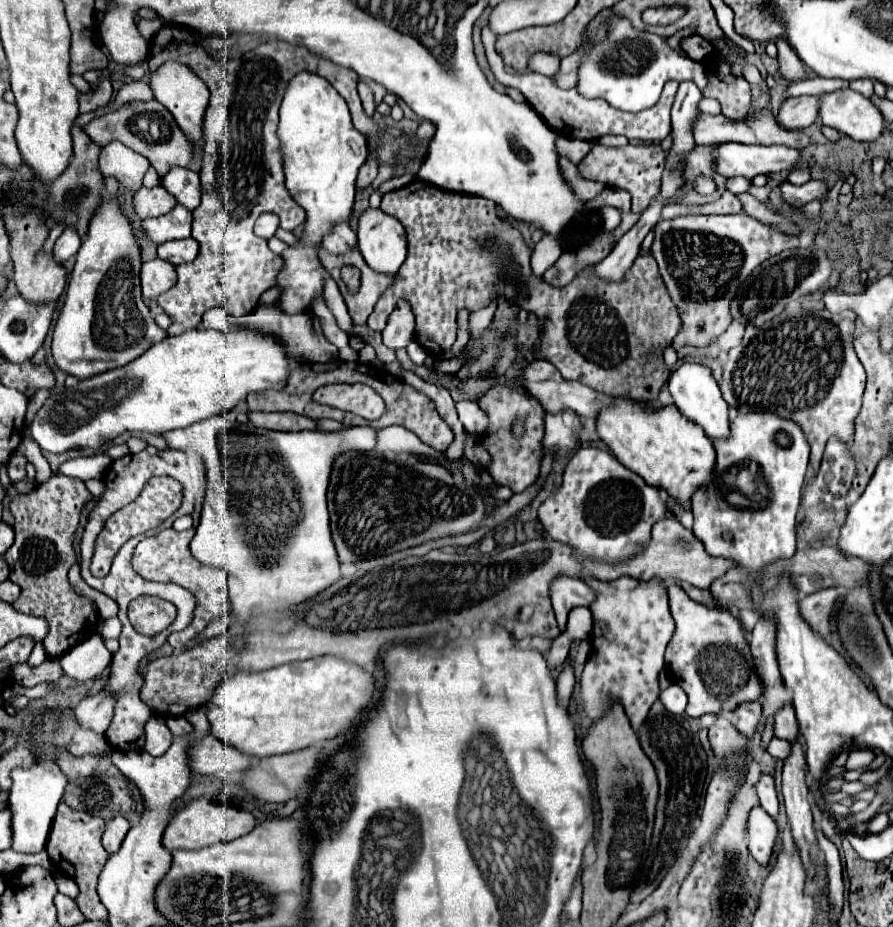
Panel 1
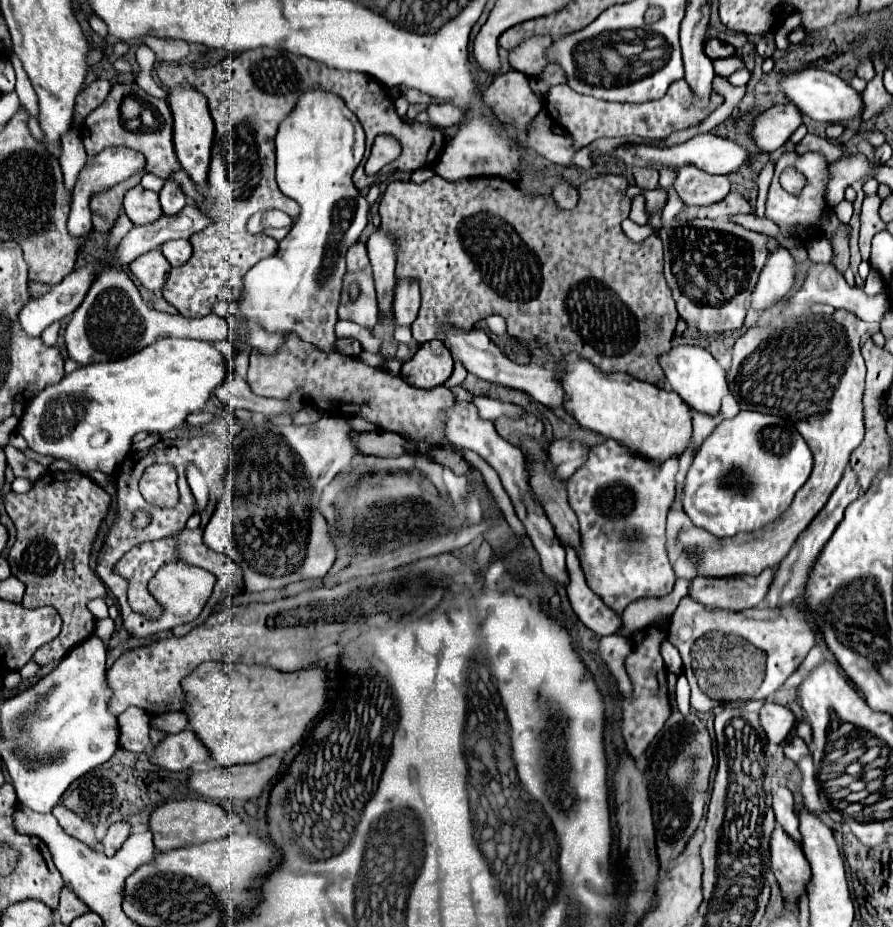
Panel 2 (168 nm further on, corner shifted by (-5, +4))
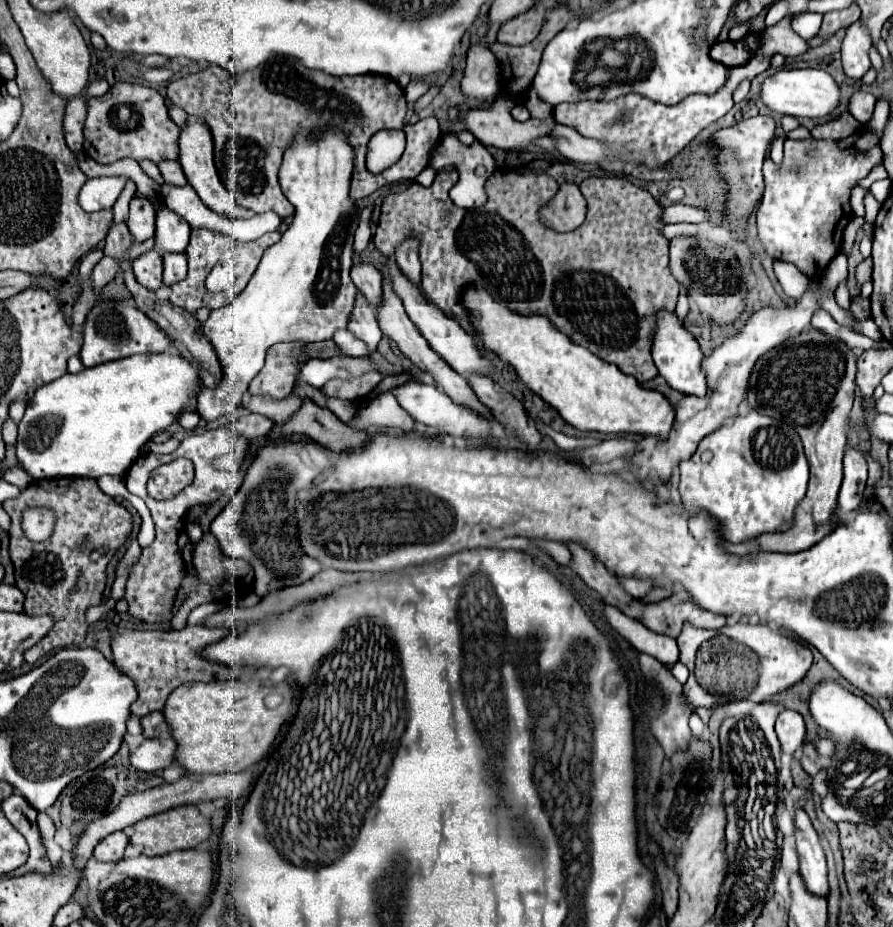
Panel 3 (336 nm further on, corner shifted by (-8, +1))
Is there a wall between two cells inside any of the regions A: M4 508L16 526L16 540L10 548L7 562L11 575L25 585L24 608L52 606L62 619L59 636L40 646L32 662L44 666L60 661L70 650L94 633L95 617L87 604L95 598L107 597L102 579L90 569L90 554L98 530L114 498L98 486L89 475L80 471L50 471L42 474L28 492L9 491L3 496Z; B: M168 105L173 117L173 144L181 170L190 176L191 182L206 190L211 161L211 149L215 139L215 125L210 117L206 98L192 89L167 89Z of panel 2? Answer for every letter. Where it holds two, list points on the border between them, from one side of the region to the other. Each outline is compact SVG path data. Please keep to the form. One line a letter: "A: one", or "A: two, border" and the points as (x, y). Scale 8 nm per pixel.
A: one
B: one

